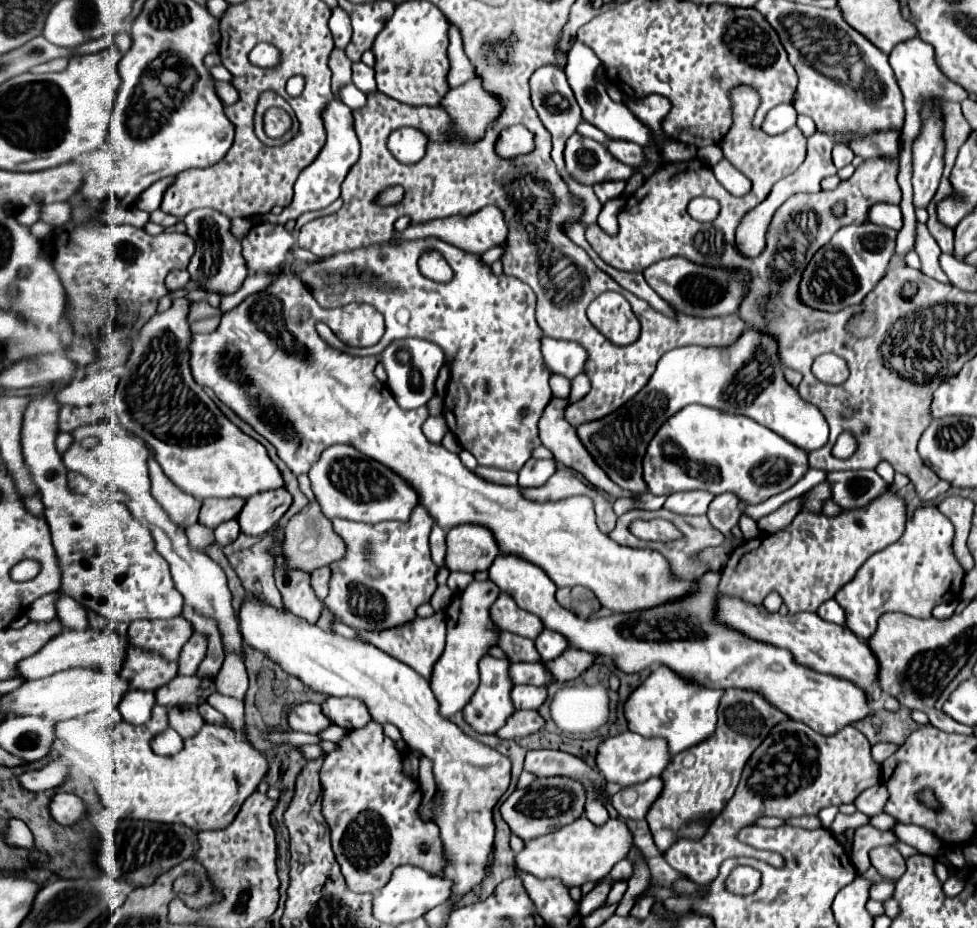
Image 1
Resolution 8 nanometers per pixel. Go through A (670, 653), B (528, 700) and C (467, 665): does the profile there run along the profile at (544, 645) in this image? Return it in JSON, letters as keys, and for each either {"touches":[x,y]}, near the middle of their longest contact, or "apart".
{"A":{"touches":[564,637]},"B":"apart","C":"apart"}

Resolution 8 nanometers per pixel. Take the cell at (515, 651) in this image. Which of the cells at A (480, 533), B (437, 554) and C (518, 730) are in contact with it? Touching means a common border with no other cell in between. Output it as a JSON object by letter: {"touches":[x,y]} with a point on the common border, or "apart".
{"A":"apart","B":"apart","C":"apart"}

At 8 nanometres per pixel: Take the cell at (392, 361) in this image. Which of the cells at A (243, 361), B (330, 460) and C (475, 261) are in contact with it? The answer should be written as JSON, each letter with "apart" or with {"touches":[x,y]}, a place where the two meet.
{"A":{"touches":[398,403]},"B":"apart","C":{"touches":[417,338]}}

